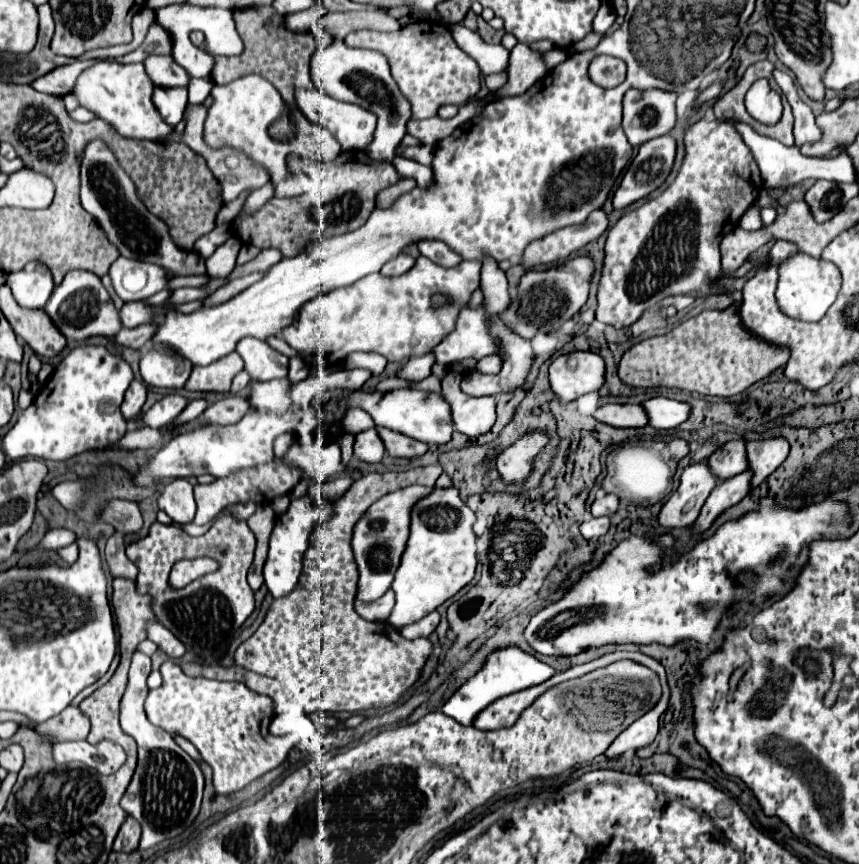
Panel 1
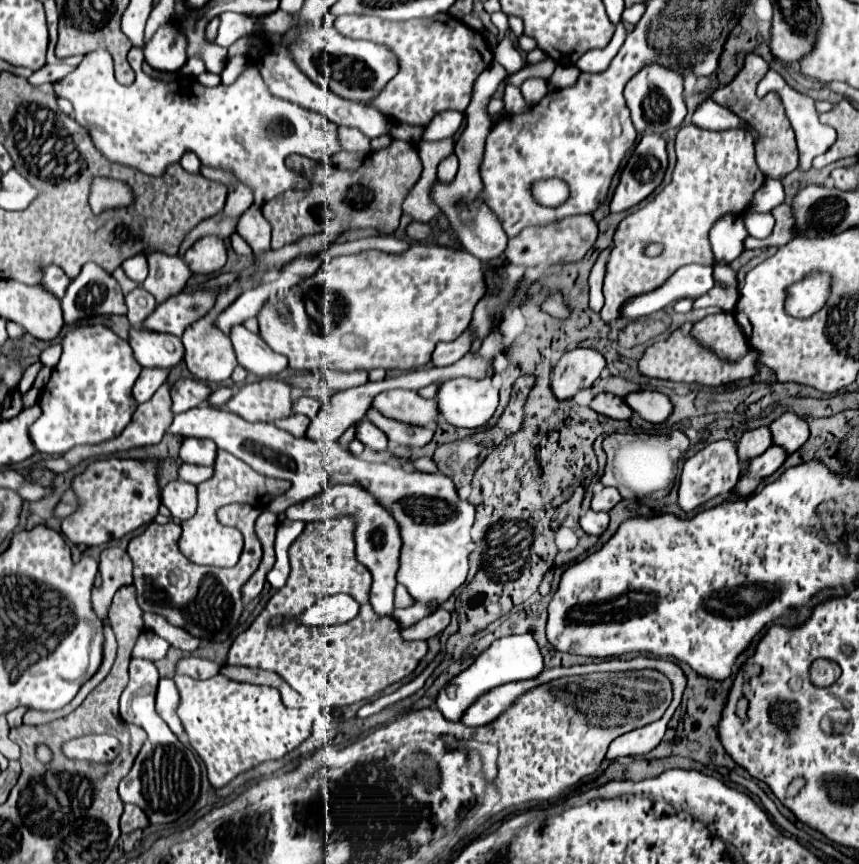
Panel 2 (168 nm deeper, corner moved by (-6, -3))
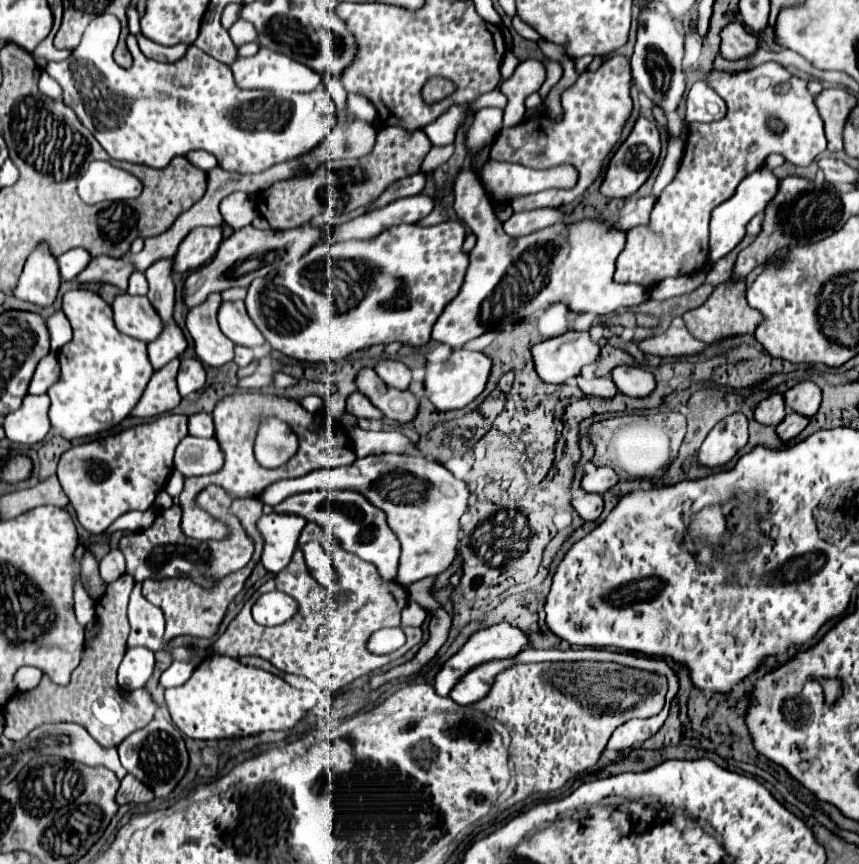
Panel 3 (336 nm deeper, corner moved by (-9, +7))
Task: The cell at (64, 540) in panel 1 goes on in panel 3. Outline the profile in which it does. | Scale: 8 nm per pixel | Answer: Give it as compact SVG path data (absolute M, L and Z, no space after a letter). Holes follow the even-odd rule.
M163 415L119 435L71 447L61 455L57 477L67 493L77 521L89 533L103 533L127 511L147 511L173 471L173 453L187 435L185 415Z

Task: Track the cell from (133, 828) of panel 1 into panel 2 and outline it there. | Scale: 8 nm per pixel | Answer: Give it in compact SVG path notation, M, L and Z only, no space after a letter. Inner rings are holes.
M126 803L124 805L124 813L120 817L120 831L122 833L130 833L134 829L142 829L148 825L148 817L146 813L138 807L138 805L132 805L132 803Z

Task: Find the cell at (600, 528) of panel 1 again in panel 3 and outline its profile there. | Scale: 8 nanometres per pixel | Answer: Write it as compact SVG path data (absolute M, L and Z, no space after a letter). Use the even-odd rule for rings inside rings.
M585 493L585 497L573 499L571 503L573 503L575 511L581 515L581 519L585 519L585 521L599 519L599 515L603 511L603 497L597 493Z

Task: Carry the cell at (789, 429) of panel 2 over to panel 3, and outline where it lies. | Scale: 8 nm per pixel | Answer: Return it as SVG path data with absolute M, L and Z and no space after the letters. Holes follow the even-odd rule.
M803 381L793 389L785 391L785 405L795 413L805 413L805 417L813 417L821 403L821 391L815 383Z

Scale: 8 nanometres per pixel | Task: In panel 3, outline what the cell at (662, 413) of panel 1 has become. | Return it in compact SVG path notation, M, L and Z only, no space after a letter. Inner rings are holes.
M621 365L611 371L611 377L617 389L629 397L647 397L655 389L655 377L645 369Z

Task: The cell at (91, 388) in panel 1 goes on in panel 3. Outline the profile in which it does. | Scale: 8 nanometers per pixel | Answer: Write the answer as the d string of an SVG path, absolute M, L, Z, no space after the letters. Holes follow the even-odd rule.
M83 289L69 291L63 297L63 313L73 327L73 339L57 351L61 371L59 381L47 391L51 399L49 421L51 429L63 439L91 437L119 425L131 413L153 369L147 359L147 345L125 337L115 327L113 311L99 295Z

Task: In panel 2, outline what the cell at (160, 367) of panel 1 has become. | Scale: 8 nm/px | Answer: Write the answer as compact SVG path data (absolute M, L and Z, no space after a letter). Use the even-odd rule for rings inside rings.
M130 327L128 343L134 359L142 367L166 367L172 369L184 359L184 347L176 335L146 331L142 327Z

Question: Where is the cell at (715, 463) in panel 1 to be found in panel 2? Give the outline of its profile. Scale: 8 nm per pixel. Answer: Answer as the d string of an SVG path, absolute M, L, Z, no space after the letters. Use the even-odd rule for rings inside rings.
M758 427L758 429L746 431L746 433L742 435L742 439L738 441L740 459L746 461L746 459L752 459L752 457L758 457L758 455L762 455L762 451L766 451L770 445L772 445L772 433L770 433L768 427Z

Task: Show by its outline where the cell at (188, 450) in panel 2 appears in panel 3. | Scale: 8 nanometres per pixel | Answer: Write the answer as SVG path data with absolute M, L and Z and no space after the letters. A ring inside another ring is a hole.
M197 413L189 417L189 435L193 437L211 437L213 435L213 417L207 413Z

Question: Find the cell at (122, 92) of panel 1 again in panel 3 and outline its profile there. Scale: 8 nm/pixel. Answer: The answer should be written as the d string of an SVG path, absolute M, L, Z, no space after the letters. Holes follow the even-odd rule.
M101 15L89 23L79 47L71 53L69 59L49 63L45 67L45 71L63 87L63 103L77 113L79 121L93 133L93 137L101 143L111 159L165 169L173 157L187 155L193 149L203 149L215 155L219 167L227 171L263 173L277 163L309 153L331 133L335 125L335 103L323 85L313 93L293 93L289 99L275 97L271 91L241 89L233 81L227 65L215 61L193 45L183 59L175 63L159 63L147 59L141 53L135 37L129 41L133 67L121 69L113 61L117 41L119 21L113 15Z

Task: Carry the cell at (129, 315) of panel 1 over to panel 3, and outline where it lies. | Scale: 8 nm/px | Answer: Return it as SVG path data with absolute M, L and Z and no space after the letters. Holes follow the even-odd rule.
M133 273L129 277L129 289L127 289L127 293L129 295L147 295L147 291L149 291L149 283L147 283L145 275L143 273Z

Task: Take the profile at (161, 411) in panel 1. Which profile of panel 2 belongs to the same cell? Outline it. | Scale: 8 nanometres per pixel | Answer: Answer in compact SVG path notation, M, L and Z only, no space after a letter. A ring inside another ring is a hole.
M178 379L172 385L172 411L178 415L192 407L200 407L202 403L206 403L210 393L212 389L198 379Z

